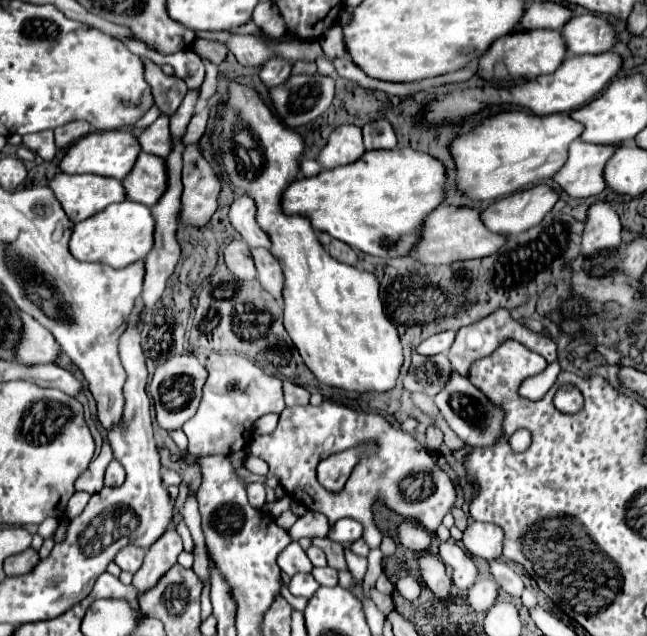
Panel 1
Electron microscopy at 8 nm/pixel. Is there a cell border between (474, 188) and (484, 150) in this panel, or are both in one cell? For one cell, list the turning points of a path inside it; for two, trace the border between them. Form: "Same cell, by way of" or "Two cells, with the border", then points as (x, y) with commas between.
Same cell, by way of (483, 170)

